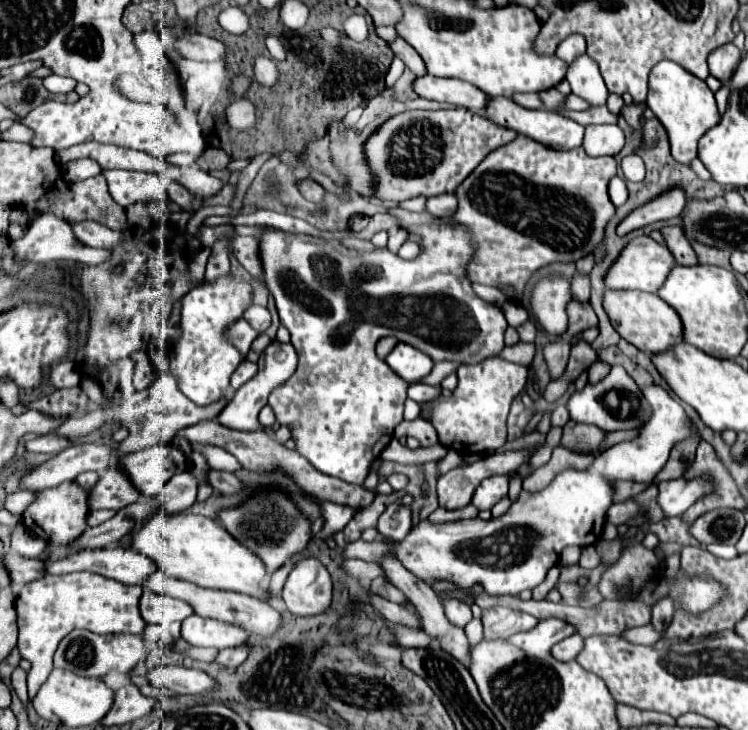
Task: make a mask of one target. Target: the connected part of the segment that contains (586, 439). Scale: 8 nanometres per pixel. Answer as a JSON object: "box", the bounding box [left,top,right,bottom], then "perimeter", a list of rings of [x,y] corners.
{"box":[561,422,607,452],"perimeter":[[[567,422],[563,426],[563,438],[561,446],[575,450],[575,452],[591,452],[599,446],[607,432],[601,428],[595,428],[591,424],[577,424],[577,422]]]}

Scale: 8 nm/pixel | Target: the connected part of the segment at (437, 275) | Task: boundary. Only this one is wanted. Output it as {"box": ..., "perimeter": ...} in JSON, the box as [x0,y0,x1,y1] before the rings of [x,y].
{"box":[259,222,507,484],"perimeter":[[[451,222],[451,224],[421,224],[421,226],[415,224],[415,226],[409,226],[407,230],[409,230],[409,234],[421,234],[421,254],[413,260],[403,260],[397,254],[389,252],[387,248],[375,248],[371,252],[363,252],[363,250],[347,248],[339,240],[323,240],[323,238],[309,236],[309,234],[291,234],[291,232],[283,232],[279,228],[265,228],[263,234],[259,236],[259,260],[263,266],[265,286],[271,290],[271,294],[275,298],[281,324],[289,330],[291,344],[295,346],[297,356],[299,356],[299,364],[297,364],[295,374],[269,394],[269,406],[273,408],[279,426],[291,426],[291,438],[295,440],[295,448],[303,458],[307,458],[319,472],[327,474],[327,476],[335,476],[335,478],[345,480],[349,484],[363,484],[363,480],[369,474],[371,464],[379,458],[383,448],[391,442],[391,436],[393,436],[391,432],[395,430],[397,424],[403,422],[403,406],[407,400],[409,384],[395,374],[386,362],[376,355],[375,347],[379,338],[397,336],[399,340],[405,340],[405,342],[423,342],[423,352],[439,352],[439,360],[459,360],[463,364],[477,364],[489,356],[495,356],[505,346],[503,332],[507,328],[507,320],[502,309],[481,300],[473,292],[471,280],[467,276],[467,266],[475,254],[475,242],[473,242],[471,230],[465,224],[455,224],[455,222]]]}

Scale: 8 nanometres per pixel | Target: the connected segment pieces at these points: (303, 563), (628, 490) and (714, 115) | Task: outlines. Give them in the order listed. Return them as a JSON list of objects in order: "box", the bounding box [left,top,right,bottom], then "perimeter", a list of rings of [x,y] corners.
[{"box":[283,558,331,616],"perimeter":[[[301,558],[291,570],[283,600],[291,614],[315,616],[331,606],[331,578],[317,558]]]},{"box":[615,482,645,502],"perimeter":[[[623,482],[623,484],[617,484],[615,486],[615,502],[617,500],[627,500],[627,496],[633,496],[641,488],[645,488],[645,484],[639,484],[639,482]]]},{"box":[647,60,719,164],"perimeter":[[[661,60],[659,64],[653,66],[649,74],[649,94],[647,94],[647,106],[653,110],[653,114],[661,120],[669,134],[671,142],[671,154],[677,162],[689,164],[693,158],[697,158],[697,142],[699,138],[713,128],[719,122],[719,112],[717,104],[713,98],[713,92],[709,86],[687,72],[683,66],[671,62],[671,60]]]}]

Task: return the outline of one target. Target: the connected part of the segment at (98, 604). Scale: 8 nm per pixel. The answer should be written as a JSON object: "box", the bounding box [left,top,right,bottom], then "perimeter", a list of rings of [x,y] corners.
{"box":[17,572,147,698],"perimeter":[[[73,572],[65,576],[45,576],[35,584],[25,584],[17,594],[17,648],[21,658],[33,666],[27,674],[29,698],[35,698],[39,686],[53,668],[53,654],[59,642],[73,630],[89,630],[95,634],[141,634],[147,626],[139,612],[141,586],[125,586],[93,572]]]}

